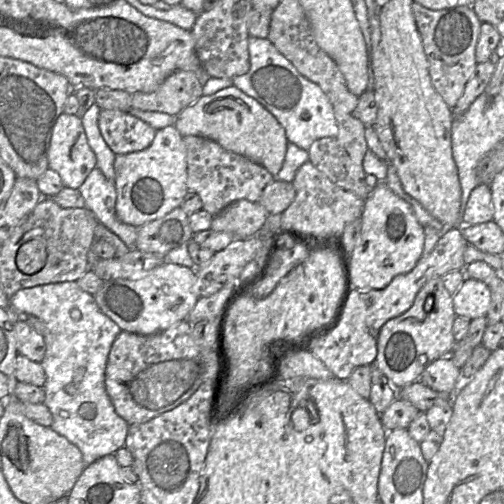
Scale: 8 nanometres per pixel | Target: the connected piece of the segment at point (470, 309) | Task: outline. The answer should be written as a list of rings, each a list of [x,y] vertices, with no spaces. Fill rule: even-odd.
[[[467,279],[462,282],[452,300],[456,316],[474,320],[487,315],[491,291],[485,283]]]

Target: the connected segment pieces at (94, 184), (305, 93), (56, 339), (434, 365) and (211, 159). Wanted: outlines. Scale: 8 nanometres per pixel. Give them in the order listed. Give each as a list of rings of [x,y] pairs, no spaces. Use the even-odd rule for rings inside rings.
[[[93,103],[93,105],[82,117],[82,123],[88,144],[96,156],[97,164],[96,167],[90,172],[84,183],[78,188],[78,190],[84,198],[84,208],[91,210],[95,214],[98,222],[116,234],[129,249],[135,249],[137,240],[137,228],[132,225],[123,223],[116,216],[117,192],[114,184],[114,161],[116,154],[109,148],[100,132],[98,126],[100,111],[100,107],[96,103]]]
[[[249,36],[249,70],[240,76],[231,79],[232,85],[259,102],[269,111],[284,128],[288,142],[308,151],[311,144],[320,138],[335,137],[338,126],[334,116],[333,106],[327,95],[314,82],[302,76],[293,64],[288,61],[268,40]]]
[[[76,281],[49,283],[18,290],[9,298],[9,312],[15,318],[33,315],[45,324],[46,353],[41,365],[46,374],[44,405],[53,416],[51,429],[65,437],[82,453],[85,468],[100,458],[125,447],[129,424],[121,418],[105,388],[105,371],[111,346],[121,328],[98,307],[94,296],[83,291]]]
[[[443,357],[427,365],[417,381],[421,381],[432,390],[454,394],[461,384],[461,369],[451,357]]]
[[[184,136],[183,140],[187,151],[188,191],[197,193],[203,210],[213,216],[237,200],[258,202],[263,189],[274,180],[274,176],[262,165],[228,151],[212,140],[200,136]]]

